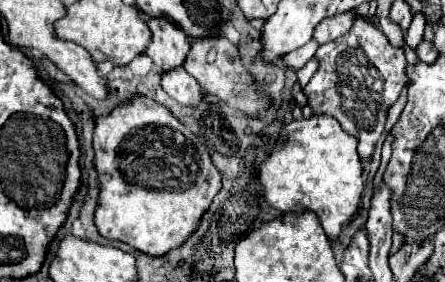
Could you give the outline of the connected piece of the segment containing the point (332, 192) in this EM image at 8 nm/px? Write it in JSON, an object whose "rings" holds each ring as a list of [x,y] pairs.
{"rings":[[[312,115],[310,119],[291,121],[284,126],[280,139],[276,139],[270,155],[260,165],[264,199],[280,211],[314,211],[326,235],[330,239],[338,237],[342,223],[356,213],[364,191],[356,145],[358,141],[334,117]]]}

